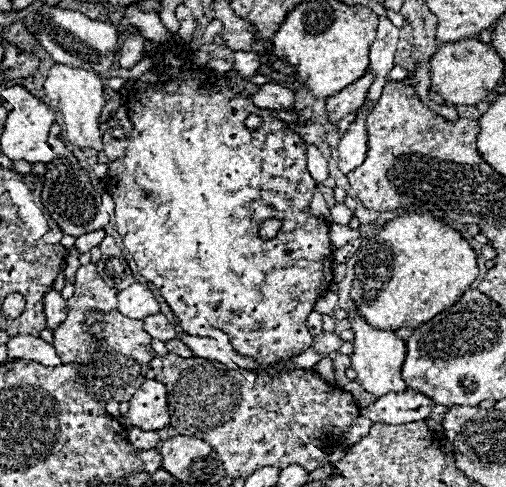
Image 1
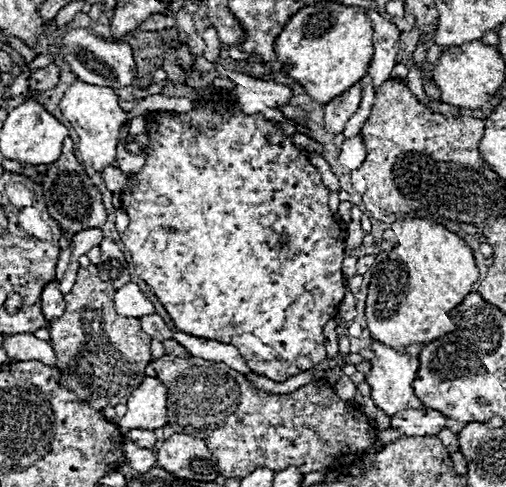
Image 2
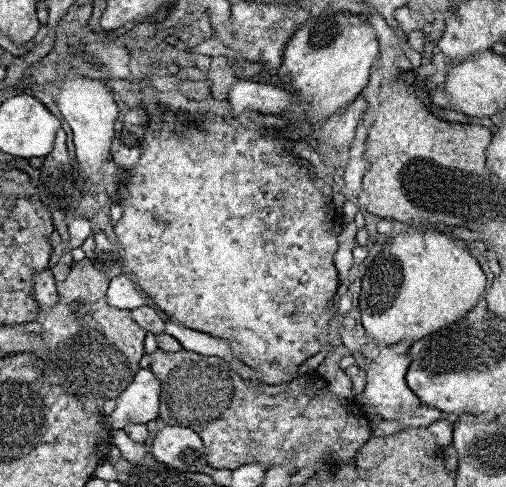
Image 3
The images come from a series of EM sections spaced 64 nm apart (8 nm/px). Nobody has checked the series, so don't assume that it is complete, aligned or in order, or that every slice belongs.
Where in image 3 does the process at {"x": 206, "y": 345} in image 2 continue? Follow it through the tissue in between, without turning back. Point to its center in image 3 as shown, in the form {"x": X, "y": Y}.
{"x": 198, "y": 342}

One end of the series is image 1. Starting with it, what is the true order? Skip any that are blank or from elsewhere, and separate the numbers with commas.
1, 2, 3

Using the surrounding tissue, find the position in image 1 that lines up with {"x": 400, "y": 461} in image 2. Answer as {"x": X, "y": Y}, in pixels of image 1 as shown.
{"x": 387, "y": 447}

